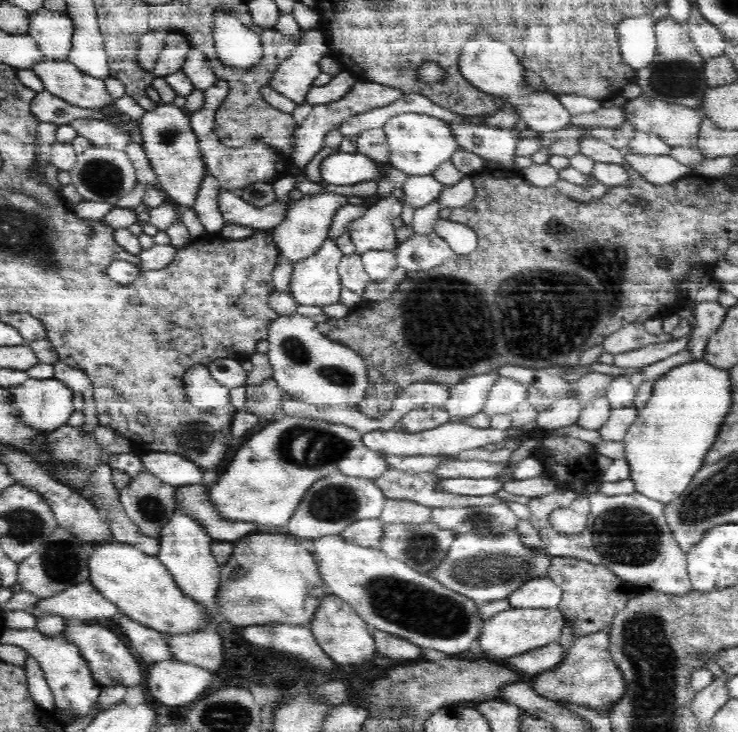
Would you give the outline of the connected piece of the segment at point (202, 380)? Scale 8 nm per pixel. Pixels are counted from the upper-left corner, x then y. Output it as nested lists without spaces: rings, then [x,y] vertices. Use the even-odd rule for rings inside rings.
[[[208,366],[188,368],[182,380],[190,402],[199,409],[218,409],[229,402],[229,388],[212,378]]]

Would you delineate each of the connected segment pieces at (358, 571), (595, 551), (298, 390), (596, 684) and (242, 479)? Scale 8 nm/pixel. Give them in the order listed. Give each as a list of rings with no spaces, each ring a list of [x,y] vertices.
[[[339,535],[324,536],[310,541],[309,544],[328,592],[351,604],[371,629],[402,637],[408,640],[408,643],[420,648],[434,649],[446,653],[447,656],[468,651],[476,640],[480,640],[484,620],[474,599],[468,599],[446,588],[431,575],[419,573],[402,561],[390,558],[379,548],[358,546],[353,542],[347,542]]]
[[[556,489],[550,494],[537,496],[527,503],[529,520],[538,527],[542,545],[553,556],[570,556],[590,561],[611,570],[619,579],[632,584],[674,595],[683,595],[693,590],[687,571],[687,554],[666,522],[665,504],[644,496],[638,491],[632,494],[608,496],[588,493],[590,511],[587,524],[577,533],[562,533],[548,525],[551,513],[570,506],[577,498],[577,492]]]
[[[293,314],[292,316],[280,315],[274,319],[267,328],[269,348],[266,356],[273,368],[273,378],[289,398],[316,404],[322,407],[357,406],[358,400],[366,396],[368,388],[368,372],[362,362],[362,358],[342,343],[334,342],[326,338],[317,327],[312,317]]]
[[[607,630],[578,637],[558,668],[534,675],[532,691],[556,702],[572,702],[598,712],[608,712],[627,694],[627,681],[612,659],[609,644]]]
[[[282,416],[247,439],[208,490],[210,503],[225,520],[285,529],[307,488],[320,475],[344,473],[374,480],[390,469],[380,452],[364,445],[363,434],[355,428],[324,420]]]

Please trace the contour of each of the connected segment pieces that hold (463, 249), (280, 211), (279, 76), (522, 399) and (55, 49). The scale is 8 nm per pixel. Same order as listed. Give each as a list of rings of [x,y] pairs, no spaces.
[[[437,218],[434,225],[434,233],[448,242],[455,255],[466,255],[478,247],[478,235],[466,225]]]
[[[224,190],[220,192],[218,207],[226,223],[262,231],[273,230],[278,224],[282,224],[287,213],[286,205],[278,200],[263,208],[257,208],[241,200],[232,191]]]
[[[321,27],[303,29],[297,47],[286,60],[278,64],[278,68],[269,82],[269,86],[280,92],[280,94],[292,99],[297,105],[302,104],[302,102],[306,101],[307,92],[313,86],[314,79],[322,73],[318,62],[320,62],[321,58],[331,53],[328,44],[326,33],[324,33],[324,29]]]
[[[499,377],[488,391],[483,412],[490,417],[493,414],[510,414],[526,402],[526,389],[528,385],[522,384],[512,378]]]
[[[39,8],[30,12],[30,36],[38,43],[38,48],[43,56],[50,59],[67,60],[74,23],[66,14]]]

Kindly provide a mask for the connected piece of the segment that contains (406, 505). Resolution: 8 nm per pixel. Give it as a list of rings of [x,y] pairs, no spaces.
[[[388,498],[380,516],[382,523],[414,523],[422,524],[432,520],[430,507],[408,500],[392,500]]]

